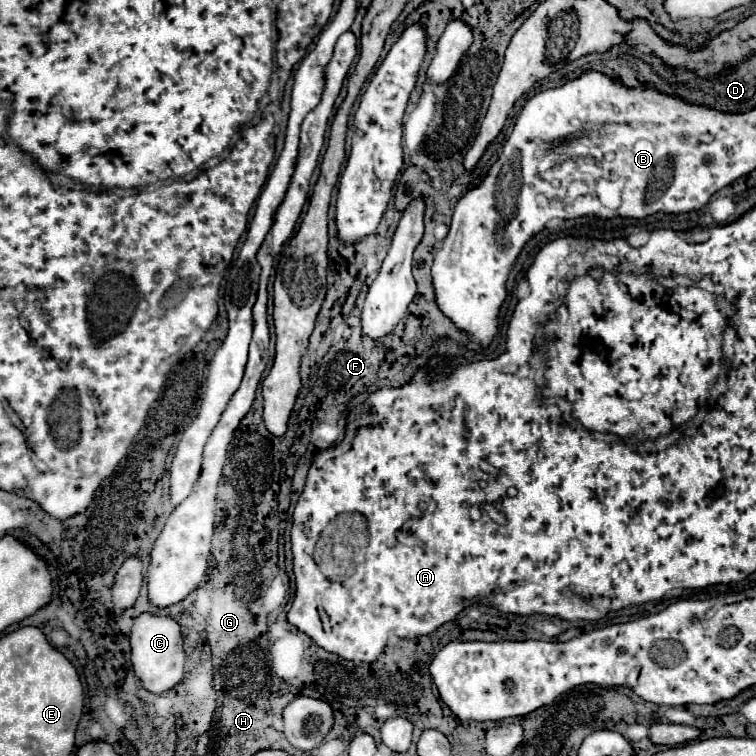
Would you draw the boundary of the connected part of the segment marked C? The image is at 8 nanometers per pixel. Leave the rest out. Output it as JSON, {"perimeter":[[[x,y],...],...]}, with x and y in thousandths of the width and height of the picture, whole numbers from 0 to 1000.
{"perimeter":[[[187,811],[179,819],[171,848],[173,848],[176,888],[187,898],[187,903],[194,914],[216,917],[216,914],[229,911],[242,898],[242,880],[245,880],[242,837],[239,837],[239,827],[234,824],[231,816]]]}

